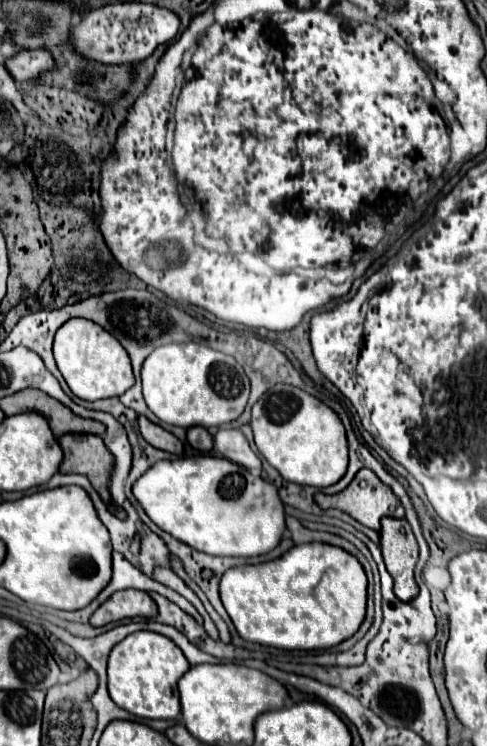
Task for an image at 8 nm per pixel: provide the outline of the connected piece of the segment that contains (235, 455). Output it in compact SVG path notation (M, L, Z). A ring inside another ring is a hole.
M220 429L214 437L214 449L222 457L226 457L232 463L242 465L246 469L258 469L260 467L260 459L250 449L250 445L248 445L248 441L240 429Z

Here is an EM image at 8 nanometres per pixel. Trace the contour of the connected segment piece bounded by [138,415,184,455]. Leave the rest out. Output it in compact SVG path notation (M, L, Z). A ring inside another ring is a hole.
M138 415L138 427L140 427L140 435L156 449L162 449L162 451L168 451L168 453L174 453L174 455L182 455L184 451L184 445L182 441L178 441L172 433L168 433L166 429L154 425L152 421L148 421L146 417Z

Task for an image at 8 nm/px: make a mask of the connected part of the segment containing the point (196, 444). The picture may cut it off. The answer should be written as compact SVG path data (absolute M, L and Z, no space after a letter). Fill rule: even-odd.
M190 427L188 431L186 431L186 439L188 439L188 443L194 447L194 449L198 449L198 451L210 451L212 449L212 435L206 431L206 427Z

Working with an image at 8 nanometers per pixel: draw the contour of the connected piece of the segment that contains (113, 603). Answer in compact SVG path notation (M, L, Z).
M126 589L116 591L108 601L104 601L90 617L90 623L94 627L102 627L106 623L128 617L154 617L154 615L156 615L156 603L150 599L148 593L138 589Z

